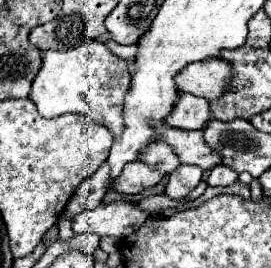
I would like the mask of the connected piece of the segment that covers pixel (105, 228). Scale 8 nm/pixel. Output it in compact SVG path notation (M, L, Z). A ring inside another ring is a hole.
M110 203L110 205L100 205L94 211L84 211L78 213L72 219L72 231L76 235L80 233L96 233L100 237L116 237L122 239L130 233L134 233L144 221L146 213L136 209L132 203Z

